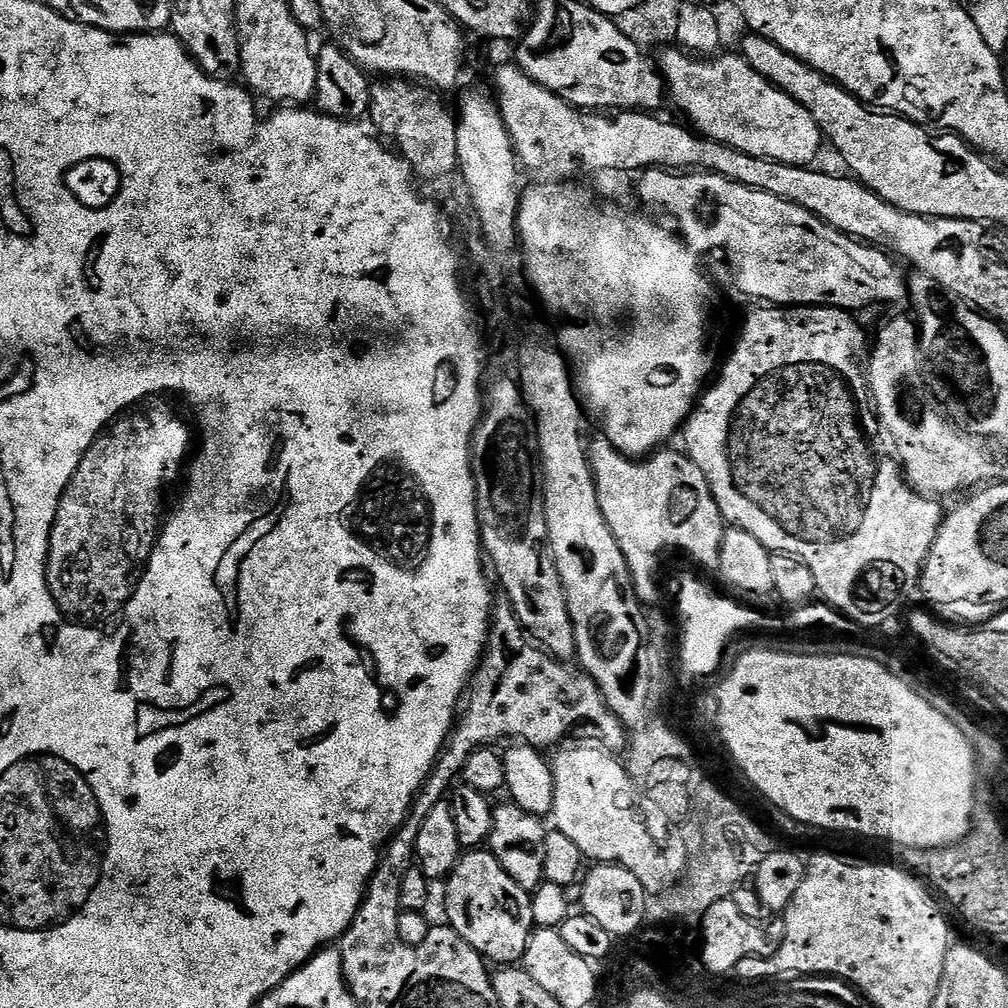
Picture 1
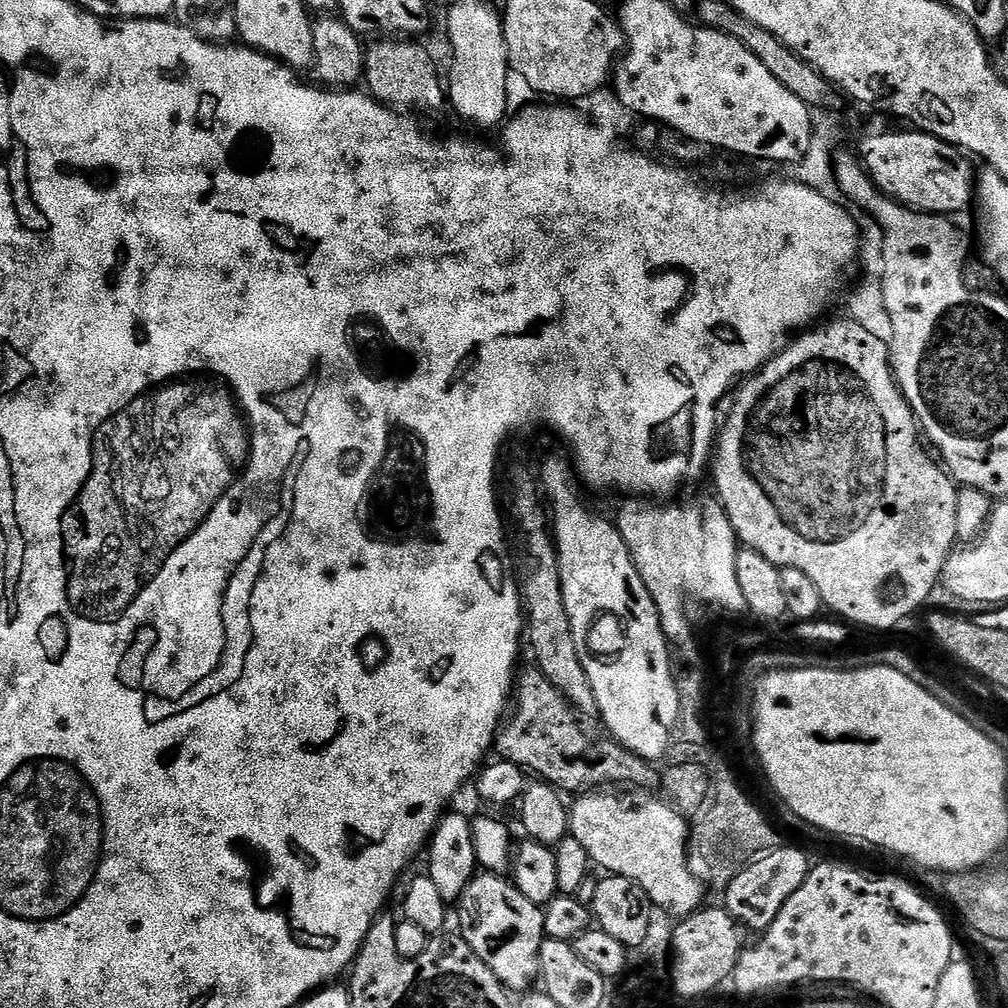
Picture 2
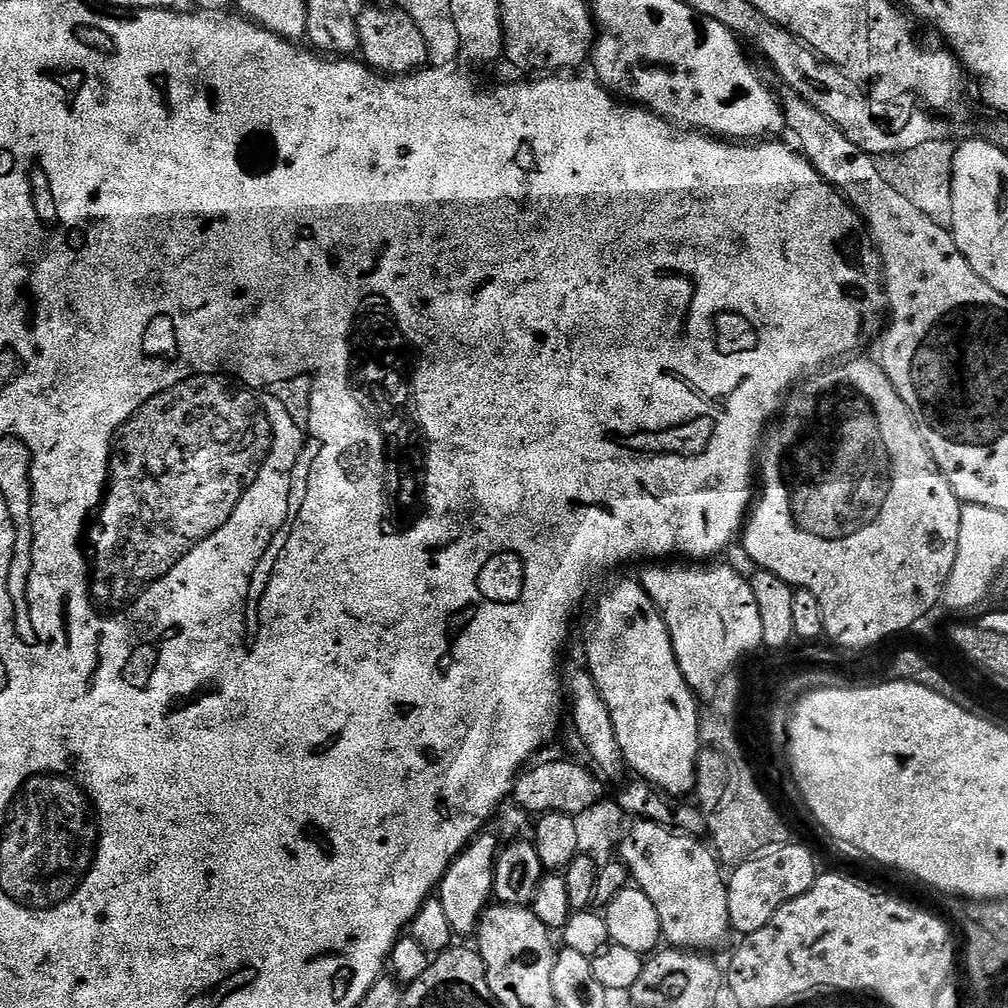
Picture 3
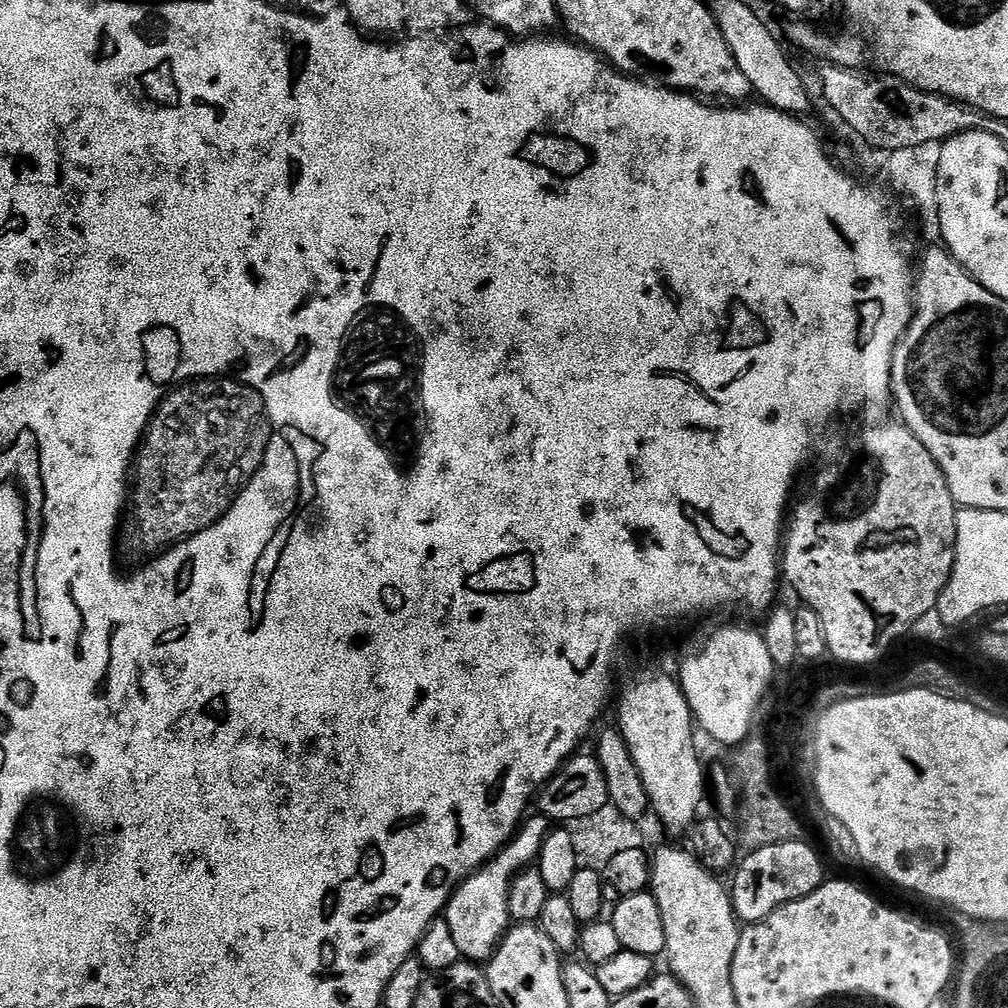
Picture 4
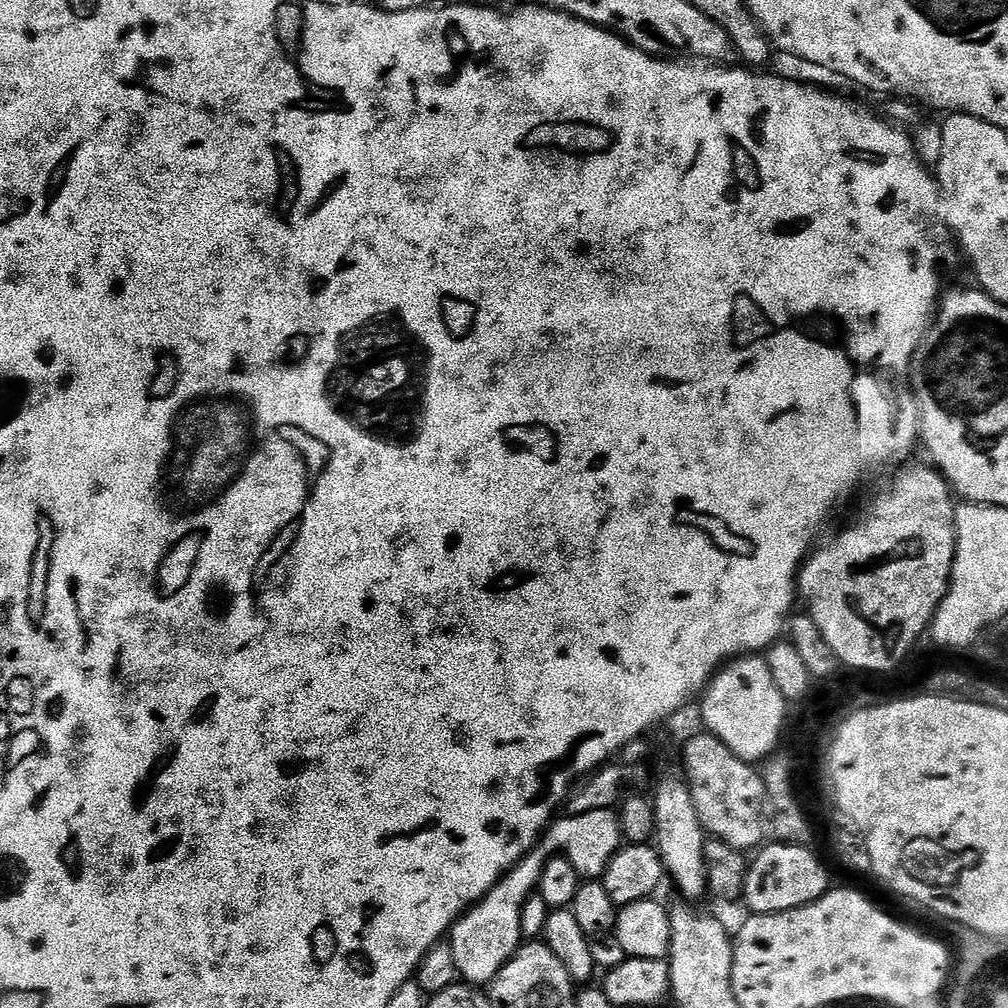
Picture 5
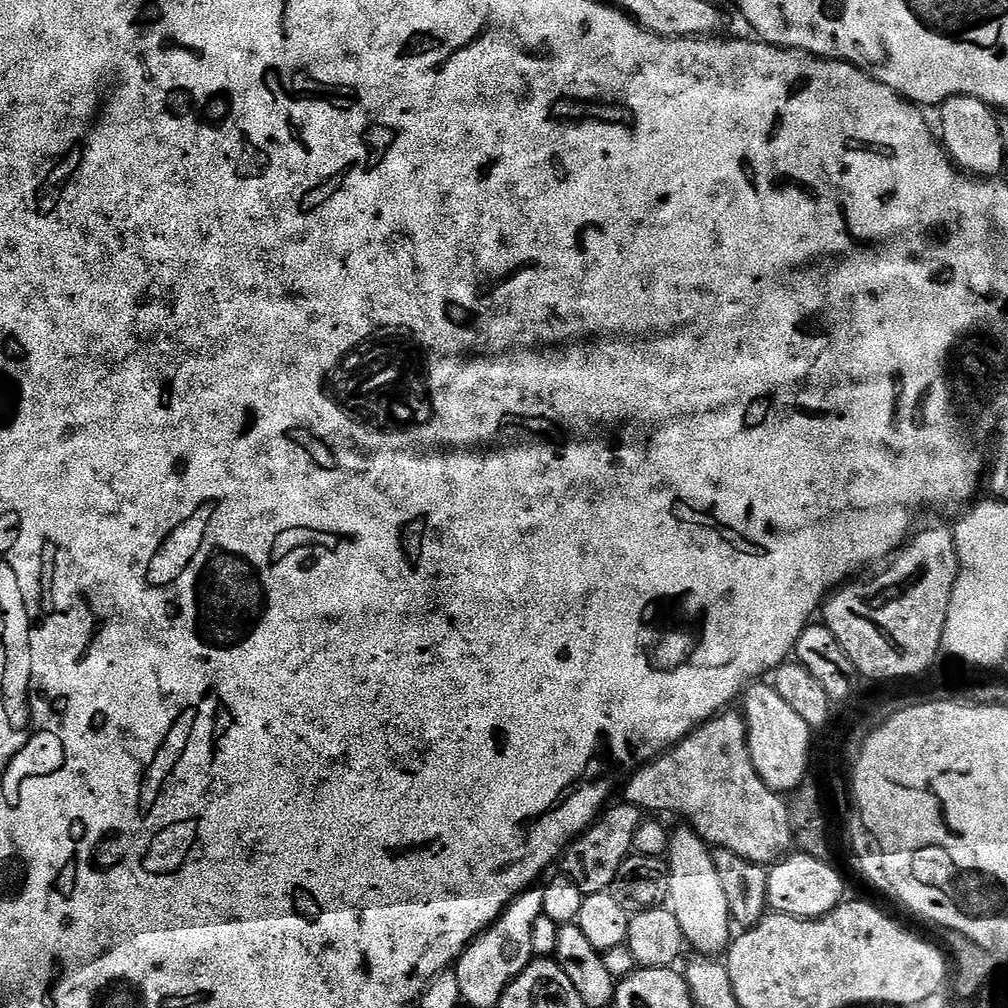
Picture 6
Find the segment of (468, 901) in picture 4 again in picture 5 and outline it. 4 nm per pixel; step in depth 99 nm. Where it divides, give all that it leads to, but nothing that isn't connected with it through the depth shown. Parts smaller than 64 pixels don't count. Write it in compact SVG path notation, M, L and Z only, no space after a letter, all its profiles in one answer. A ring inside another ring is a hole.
M613 809L562 816L553 819L539 842L453 924L450 943L463 983L473 986L491 985L498 970L502 970L502 966L506 966L506 962L510 962L515 956L525 939L522 934L522 906L526 906L529 896L539 889L547 860L551 860L553 856L567 856L585 873L603 874L610 858L614 858L614 854L622 846L620 817Z

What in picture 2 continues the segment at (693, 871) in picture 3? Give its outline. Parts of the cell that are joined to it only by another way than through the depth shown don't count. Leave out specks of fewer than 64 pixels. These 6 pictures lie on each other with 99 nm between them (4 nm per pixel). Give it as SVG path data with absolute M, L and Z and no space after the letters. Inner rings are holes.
M596 790L584 794L570 808L571 839L582 842L586 846L589 861L605 873L630 878L647 894L655 907L667 912L673 918L693 916L705 907L704 884L692 873L692 864L688 861L688 836L690 840L690 824L671 803L663 804L659 795L649 794L644 790Z

